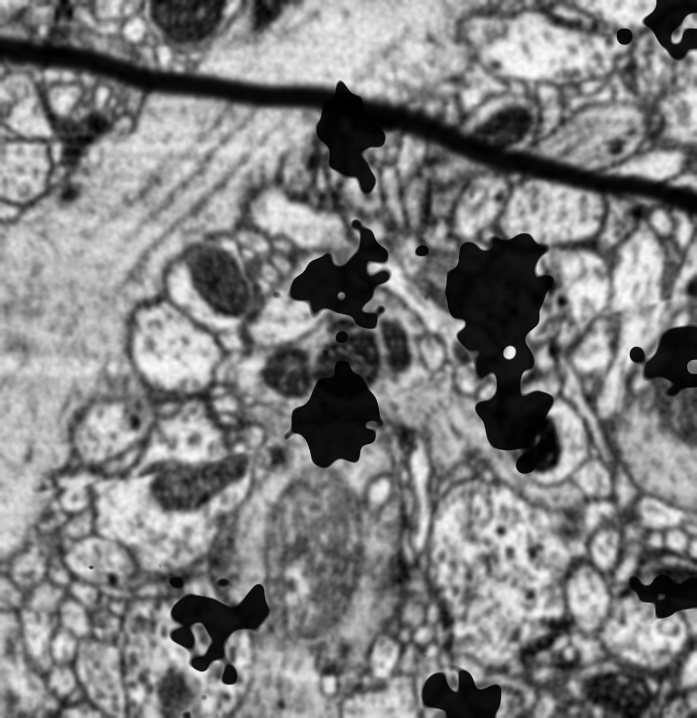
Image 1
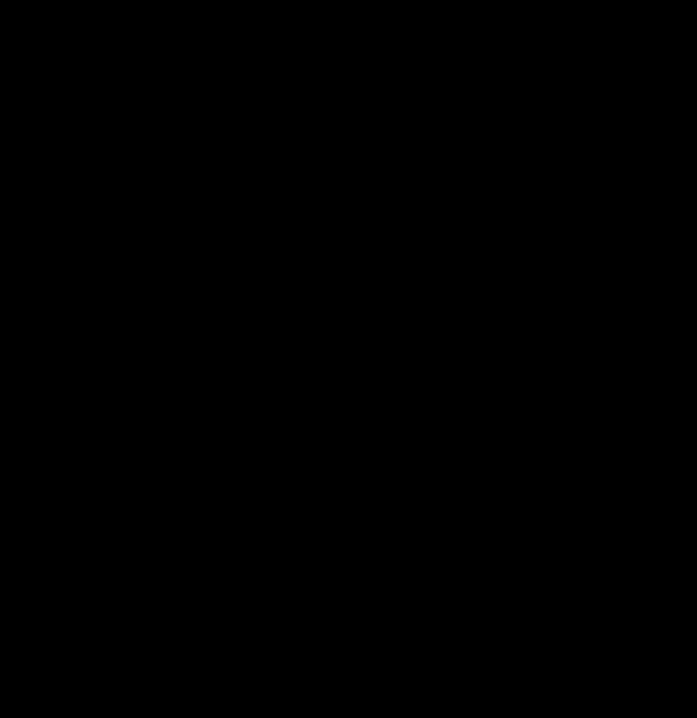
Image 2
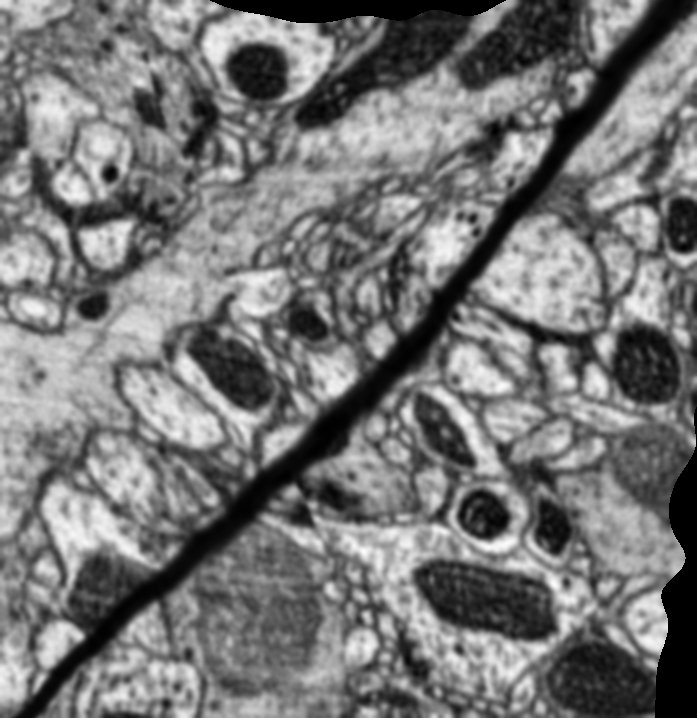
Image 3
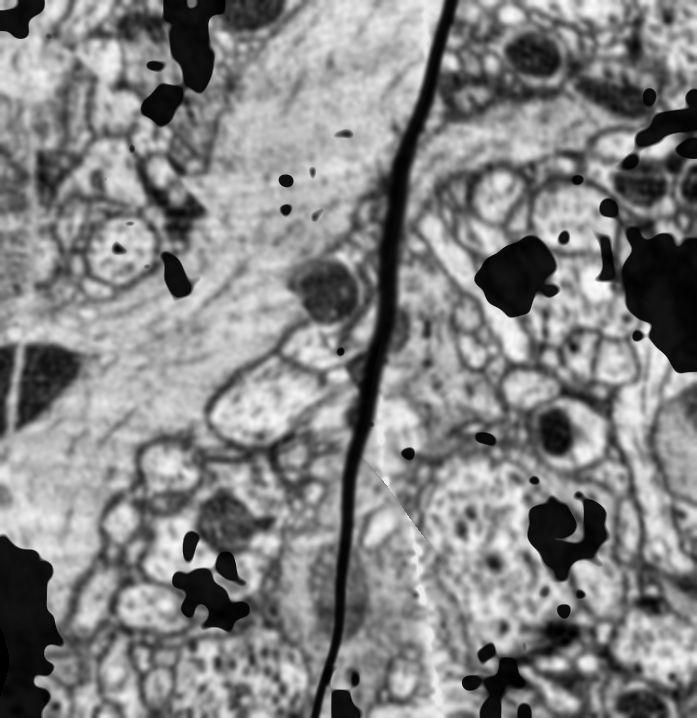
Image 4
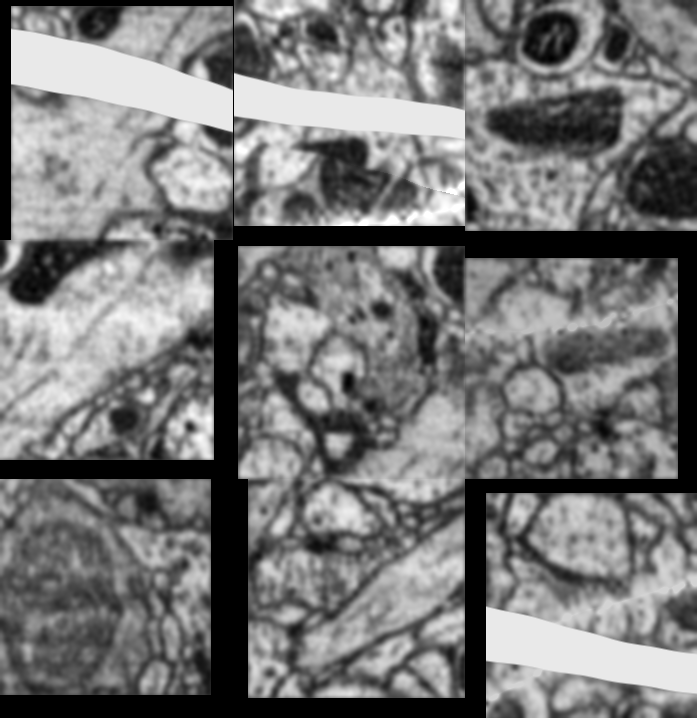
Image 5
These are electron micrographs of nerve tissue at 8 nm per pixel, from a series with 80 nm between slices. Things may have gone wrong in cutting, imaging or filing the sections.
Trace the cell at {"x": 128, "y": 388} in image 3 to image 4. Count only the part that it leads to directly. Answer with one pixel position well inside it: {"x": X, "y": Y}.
{"x": 259, "y": 409}

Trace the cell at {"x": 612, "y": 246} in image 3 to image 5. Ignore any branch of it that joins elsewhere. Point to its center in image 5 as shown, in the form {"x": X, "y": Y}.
{"x": 645, "y": 533}

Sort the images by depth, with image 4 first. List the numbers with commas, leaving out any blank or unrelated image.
4, 1, 5, 3

